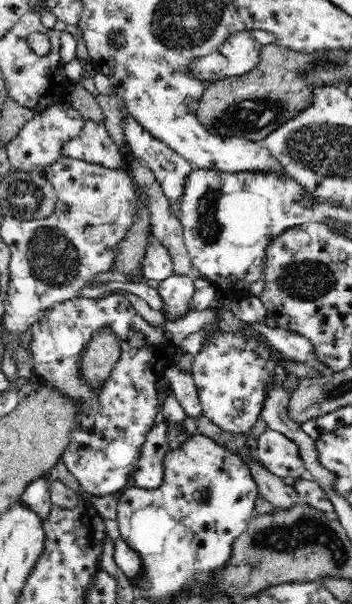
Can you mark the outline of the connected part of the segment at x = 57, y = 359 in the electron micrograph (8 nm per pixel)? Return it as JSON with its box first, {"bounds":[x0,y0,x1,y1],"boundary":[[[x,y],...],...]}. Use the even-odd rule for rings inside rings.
{"bounds":[30,291,177,495],"boundary":[[[122,291],[111,293],[100,299],[90,299],[78,296],[73,299],[59,301],[59,303],[55,304],[52,308],[45,309],[30,329],[32,332],[30,352],[32,352],[31,357],[34,379],[37,379],[43,386],[48,386],[52,394],[60,394],[63,395],[63,398],[71,399],[71,402],[74,402],[75,406],[79,408],[79,412],[75,414],[75,422],[78,424],[78,427],[71,430],[66,450],[64,450],[62,454],[64,464],[68,467],[70,473],[74,475],[74,478],[76,478],[80,487],[86,493],[92,495],[105,495],[119,491],[122,492],[126,484],[128,484],[128,478],[132,476],[138,458],[140,458],[142,446],[144,442],[146,442],[151,428],[155,425],[154,418],[158,416],[158,410],[162,405],[160,394],[158,393],[158,389],[156,389],[156,383],[165,376],[165,371],[175,364],[177,353],[176,346],[173,346],[169,338],[165,336],[162,326],[151,325],[145,317],[138,314],[137,309],[134,308],[134,305],[125,297]],[[102,330],[110,330],[111,334],[114,334],[116,342],[119,344],[119,351],[122,352],[122,356],[115,361],[114,368],[111,369],[111,375],[107,377],[105,381],[100,382],[98,385],[91,385],[89,381],[81,375],[81,357],[85,349],[89,347],[89,343],[93,340],[94,336],[96,336],[96,332]]]}

